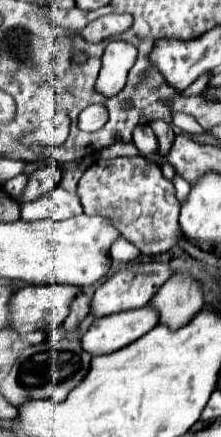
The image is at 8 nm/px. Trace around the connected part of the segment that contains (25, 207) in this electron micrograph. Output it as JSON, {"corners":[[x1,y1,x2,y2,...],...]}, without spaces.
{"corners":[[55,185,47,195,21,205,21,219,23,221,37,221,37,219,53,219,63,221,67,217,81,215,83,207,77,193,65,191,61,185]]}

